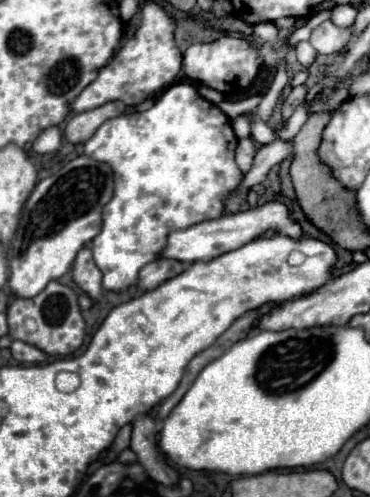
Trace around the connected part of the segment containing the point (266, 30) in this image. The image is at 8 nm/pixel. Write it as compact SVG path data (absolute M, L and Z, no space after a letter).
M258 23L254 27L254 35L262 41L276 41L278 39L278 27L274 23Z

